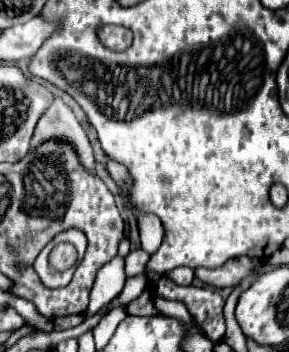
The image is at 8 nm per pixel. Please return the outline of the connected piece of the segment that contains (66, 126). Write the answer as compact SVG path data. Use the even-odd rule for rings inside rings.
M55 98L55 102L45 112L45 116L41 116L33 134L31 148L35 148L39 140L47 140L49 136L61 136L69 140L75 146L77 154L81 156L81 162L87 164L85 168L91 168L91 172L95 172L95 158L93 158L93 150L87 140L87 134L81 128L75 114L71 112L71 108L61 98Z

